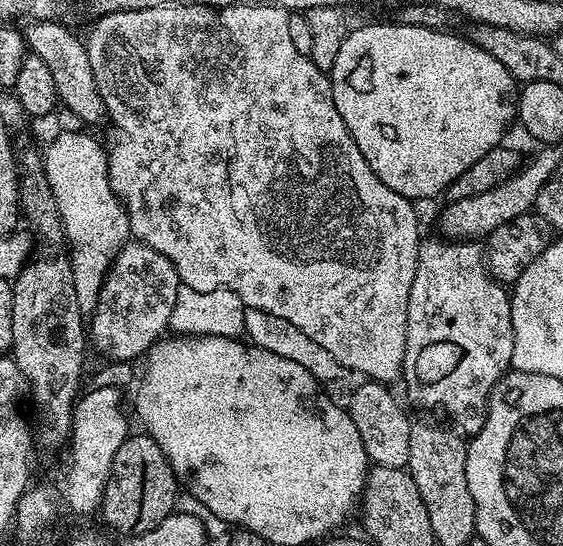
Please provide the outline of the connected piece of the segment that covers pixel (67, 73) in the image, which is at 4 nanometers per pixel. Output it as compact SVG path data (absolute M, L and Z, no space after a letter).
M29 22L24 25L23 31L25 34L26 49L32 55L43 58L43 62L47 66L47 70L51 70L51 78L55 78L55 90L57 91L57 99L73 116L78 116L85 124L97 124L100 120L106 119L105 103L95 86L95 76L91 74L90 59L87 58L87 50L85 49L84 39L79 35L76 36L71 29L68 28L68 23L53 22L46 26L41 22Z

